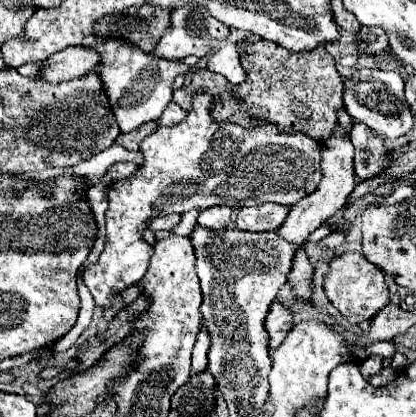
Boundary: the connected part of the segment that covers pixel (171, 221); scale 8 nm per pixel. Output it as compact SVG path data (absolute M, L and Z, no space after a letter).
M164 215L164 217L156 217L148 223L148 229L152 231L158 231L158 229L174 229L174 225L178 225L180 221L180 215Z

